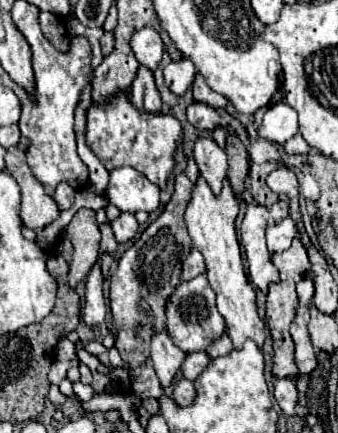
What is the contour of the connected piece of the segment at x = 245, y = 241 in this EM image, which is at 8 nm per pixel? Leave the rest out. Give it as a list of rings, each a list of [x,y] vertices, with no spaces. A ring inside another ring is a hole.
[[[250,204],[240,226],[240,238],[248,262],[250,282],[262,292],[266,292],[270,284],[278,282],[278,270],[270,260],[270,252],[266,248],[264,238],[266,220],[268,220],[268,208],[260,204]]]

